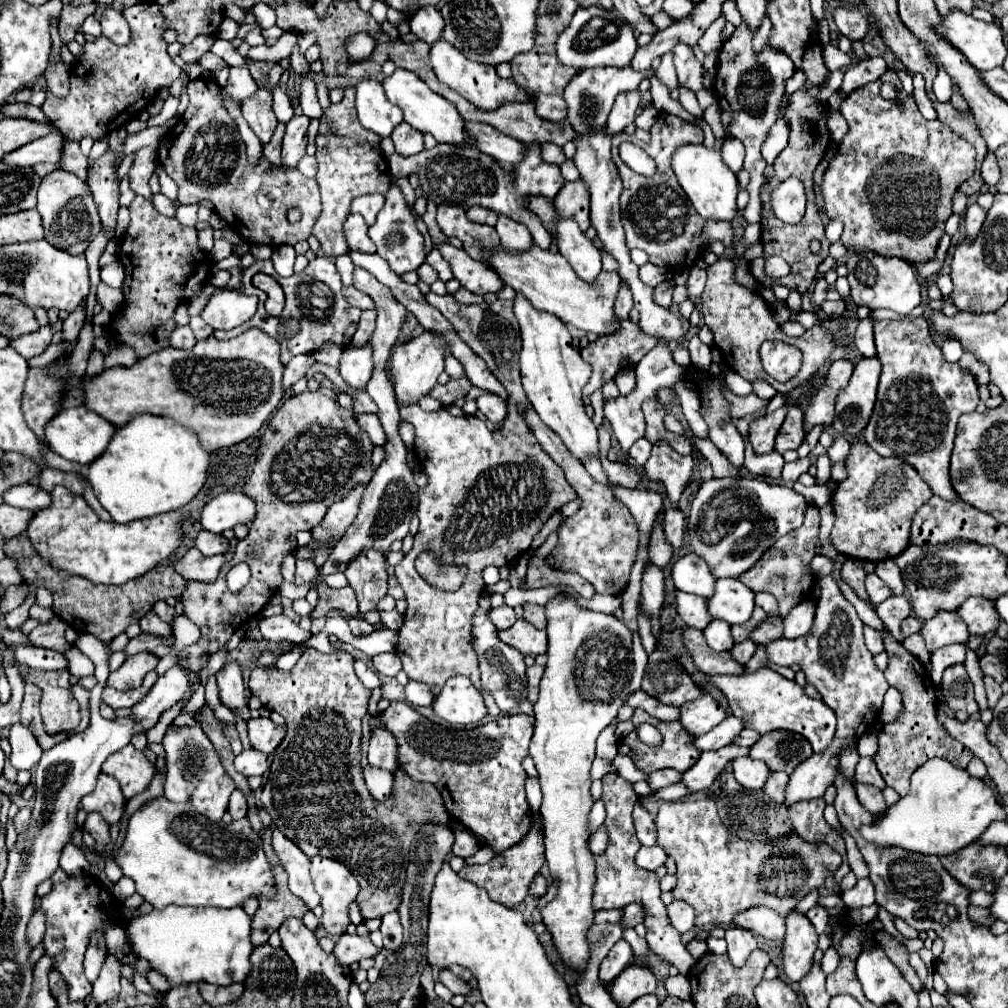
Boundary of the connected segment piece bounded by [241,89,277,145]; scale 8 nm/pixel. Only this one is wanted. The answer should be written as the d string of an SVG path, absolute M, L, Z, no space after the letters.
M259 89L257 97L249 97L249 101L241 105L241 113L245 121L249 123L249 127L255 131L255 135L265 145L271 139L273 129L277 125L277 117L271 107L271 93L265 89Z

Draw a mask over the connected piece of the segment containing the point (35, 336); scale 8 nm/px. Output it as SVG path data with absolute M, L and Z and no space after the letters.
M47 325L47 327L37 329L35 333L29 333L25 337L17 337L15 341L11 341L11 347L15 347L15 351L21 357L31 359L35 355L41 355L51 345L51 339L53 339L53 329Z

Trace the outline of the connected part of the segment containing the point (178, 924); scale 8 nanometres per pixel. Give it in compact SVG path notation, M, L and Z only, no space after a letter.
M171 905L163 911L151 911L133 919L129 923L129 937L133 953L147 959L153 969L171 981L171 985L199 981L213 985L231 985L243 983L251 969L251 923L253 917L249 917L241 907L219 909Z

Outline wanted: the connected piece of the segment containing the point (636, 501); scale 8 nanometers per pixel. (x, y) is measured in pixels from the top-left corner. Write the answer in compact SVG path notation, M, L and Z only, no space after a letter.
M609 485L609 491L613 493L615 499L619 499L629 508L639 527L639 537L641 537L639 545L643 545L643 549L647 549L649 535L651 535L653 523L655 523L655 515L661 509L661 495L651 493L643 487L639 491L639 489L627 489L621 485Z

